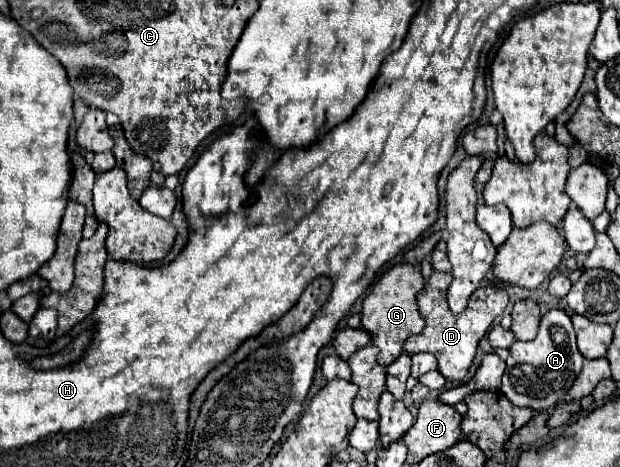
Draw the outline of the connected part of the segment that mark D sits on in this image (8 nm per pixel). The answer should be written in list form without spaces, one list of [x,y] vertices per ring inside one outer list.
[[[434,271],[430,275],[430,279],[426,281],[426,287],[418,295],[418,307],[420,307],[420,313],[422,313],[422,317],[426,321],[426,329],[420,335],[410,337],[410,341],[406,341],[404,347],[406,347],[406,351],[410,355],[422,353],[422,351],[432,353],[438,359],[438,371],[446,379],[462,381],[466,377],[470,365],[472,365],[478,341],[486,335],[492,321],[506,309],[508,295],[506,295],[504,289],[494,287],[494,285],[480,287],[472,295],[472,299],[468,303],[468,309],[464,313],[460,313],[460,315],[452,315],[450,309],[448,309],[448,303],[446,303],[446,289],[450,287],[450,281],[452,281],[450,273]]]

